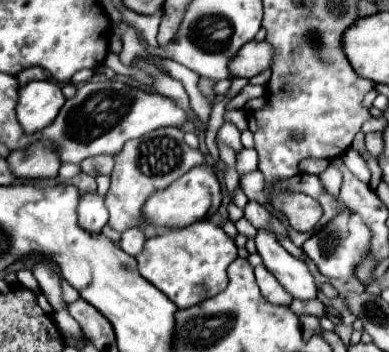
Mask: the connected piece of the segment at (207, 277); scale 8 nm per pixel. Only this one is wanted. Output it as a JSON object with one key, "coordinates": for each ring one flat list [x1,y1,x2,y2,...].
{"coordinates":[[197,221,185,229,177,229,177,231,169,231,165,235,159,237,151,237,145,241,143,251,137,255,137,263,139,263,139,273,153,283,159,291,163,291,179,309,187,309,193,307,209,297,215,297,217,293,221,293,227,287,227,265,231,261,237,259,237,245,235,241,225,235,225,231,211,223,211,221]]}

